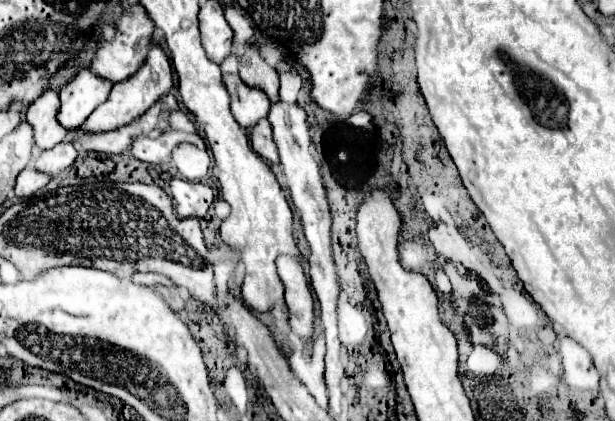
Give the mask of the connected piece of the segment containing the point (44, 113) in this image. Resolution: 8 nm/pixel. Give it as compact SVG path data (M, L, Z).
M46 90L26 112L26 122L34 132L36 150L50 150L64 140L66 130L56 124L58 112L58 92Z

